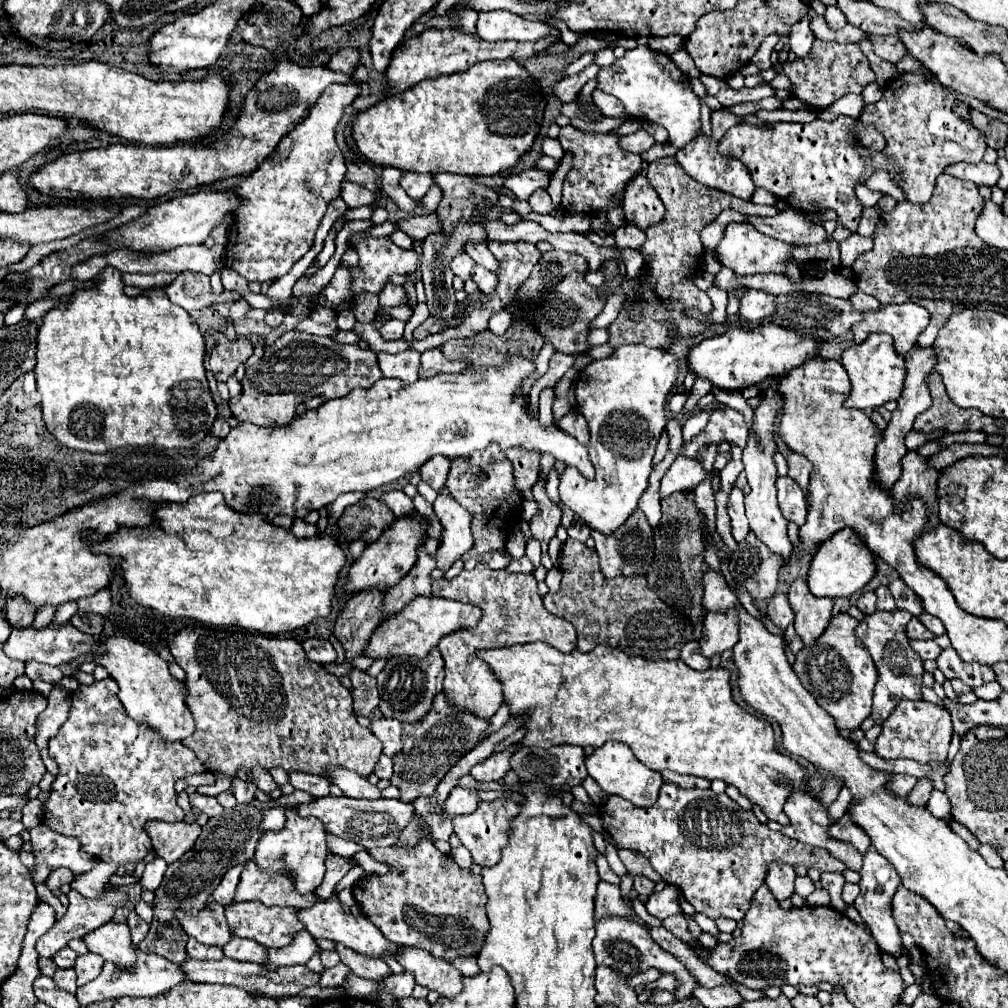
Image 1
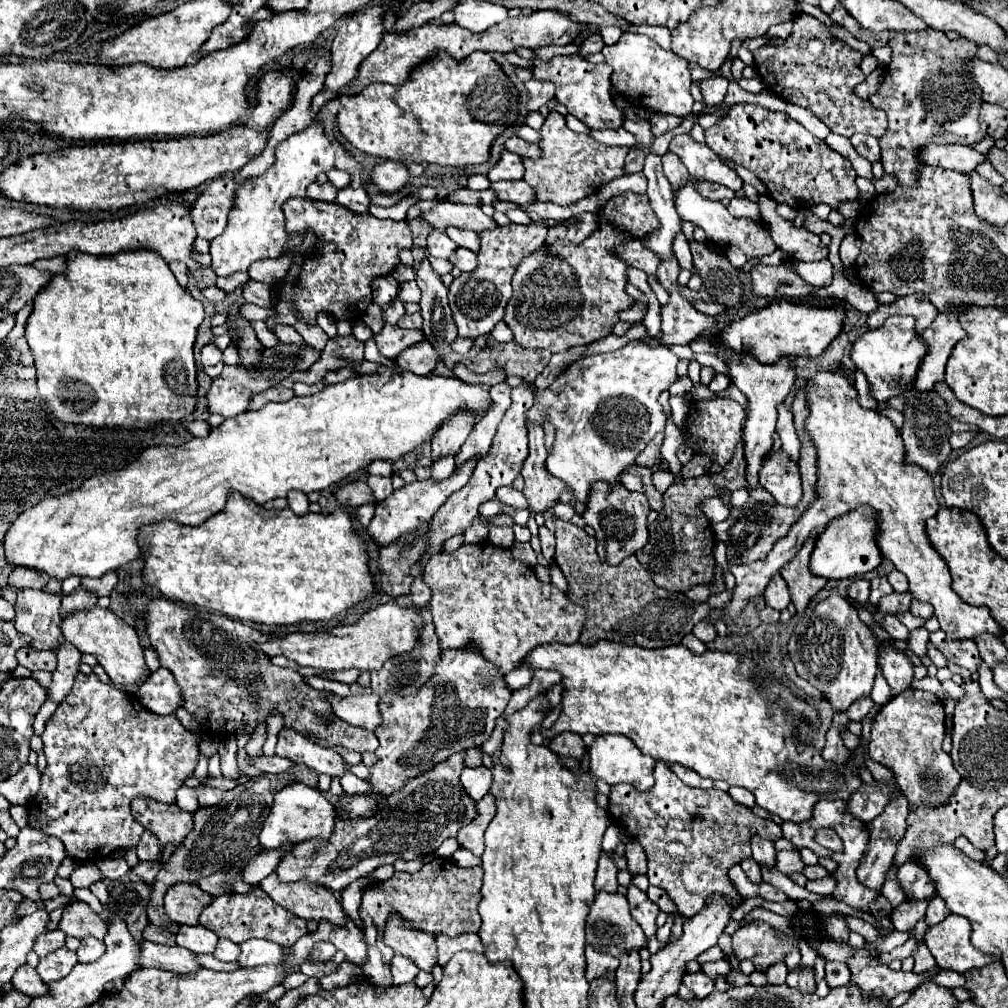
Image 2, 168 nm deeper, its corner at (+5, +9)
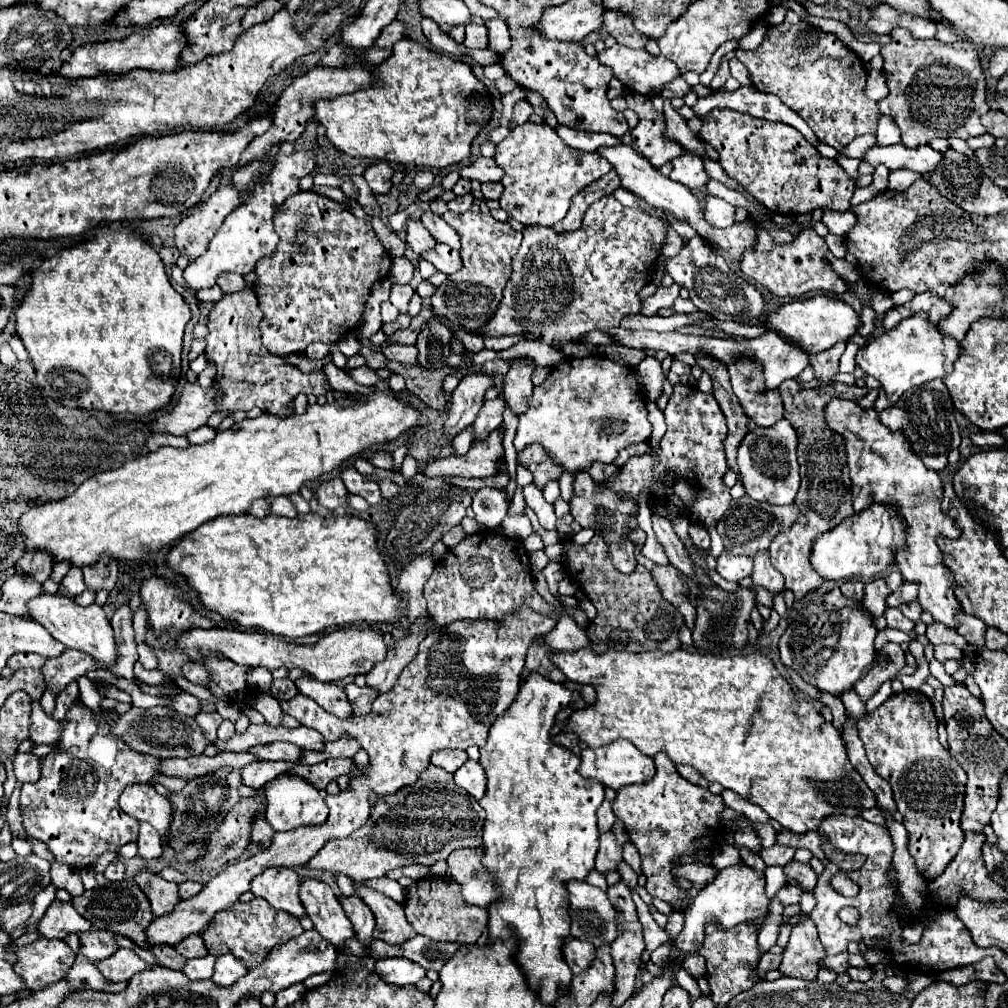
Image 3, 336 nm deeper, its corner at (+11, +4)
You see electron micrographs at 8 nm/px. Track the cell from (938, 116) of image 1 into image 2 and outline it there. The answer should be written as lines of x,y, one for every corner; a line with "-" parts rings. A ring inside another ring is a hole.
891,31
889,37
889,47
893,51
893,59
885,69
885,79
881,89
869,99
873,107
883,109
889,117
889,129
887,133
879,139
881,143
881,163
887,173
893,173
899,177
901,185
913,187
915,185
915,171
921,167
917,161
917,149
929,143
959,143
959,145
973,145
981,141
987,133
987,125
983,125
977,119
979,107
983,103
979,85
971,79
969,73
969,61
977,55
977,45
971,43
969,39
947,39
945,33
941,31

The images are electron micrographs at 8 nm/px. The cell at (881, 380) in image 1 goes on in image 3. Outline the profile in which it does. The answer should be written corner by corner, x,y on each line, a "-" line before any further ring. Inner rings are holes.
909,316
897,324
897,328
883,332
881,336
873,338
867,346
863,346
855,362
857,366
877,378
881,382
881,388
885,390
889,404
893,406
903,392
907,392
913,386
921,386
927,380
943,378
953,370
953,362
959,356
959,342
951,340
947,336
941,336
935,324
927,322
927,316

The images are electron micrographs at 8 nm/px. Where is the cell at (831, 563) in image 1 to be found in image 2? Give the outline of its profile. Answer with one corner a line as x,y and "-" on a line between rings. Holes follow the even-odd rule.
857,507
855,511
849,511
839,519
833,519
827,531
823,531
823,535
817,537
815,549
811,553
811,563
809,563
811,571
825,579
847,579
879,567
883,555
879,551
879,545
875,545
877,525
879,521
875,509
871,507

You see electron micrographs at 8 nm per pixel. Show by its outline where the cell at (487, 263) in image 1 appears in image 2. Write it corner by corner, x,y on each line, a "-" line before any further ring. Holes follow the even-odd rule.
447,227
445,233
459,245
459,247
467,247
473,253
479,251
479,235
475,231
467,231
467,229
457,229
457,227

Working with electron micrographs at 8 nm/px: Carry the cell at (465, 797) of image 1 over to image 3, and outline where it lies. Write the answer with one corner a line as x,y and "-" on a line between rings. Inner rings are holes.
467,760
457,772
455,772
455,782
457,786
461,786
463,790
467,790
475,800
481,800
485,794
485,772
481,768
479,762
475,760

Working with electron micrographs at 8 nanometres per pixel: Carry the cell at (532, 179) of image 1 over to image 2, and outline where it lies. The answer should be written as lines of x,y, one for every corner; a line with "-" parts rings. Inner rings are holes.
503,151
499,161
489,169
487,173
489,181
509,181
509,179
521,179
523,177
523,163
521,157
509,151

